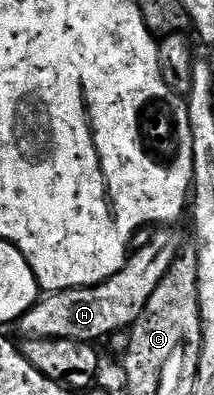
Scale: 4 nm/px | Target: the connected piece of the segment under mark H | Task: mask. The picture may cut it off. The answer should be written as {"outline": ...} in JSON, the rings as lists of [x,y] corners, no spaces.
{"outline":[[[175,226],[160,227],[156,231],[159,233],[144,248],[136,247],[128,255],[126,266],[105,282],[44,295],[17,322],[20,337],[34,337],[36,340],[57,338],[76,340],[79,344],[95,344],[122,328],[123,331],[130,329],[137,318],[141,318],[149,298],[153,298],[153,290],[161,286],[161,278],[165,278],[184,247],[183,236],[177,229]]]}

